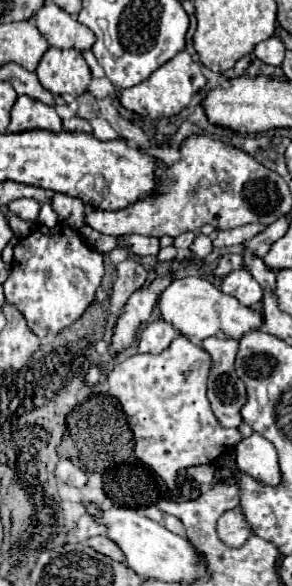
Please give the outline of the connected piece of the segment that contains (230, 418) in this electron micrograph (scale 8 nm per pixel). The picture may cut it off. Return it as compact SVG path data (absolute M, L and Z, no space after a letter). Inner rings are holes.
M205 338L201 342L201 348L211 356L211 370L209 370L209 382L207 382L207 398L211 402L211 410L225 428L237 428L241 424L239 408L245 404L245 388L235 376L235 354L237 354L237 340L233 338Z

